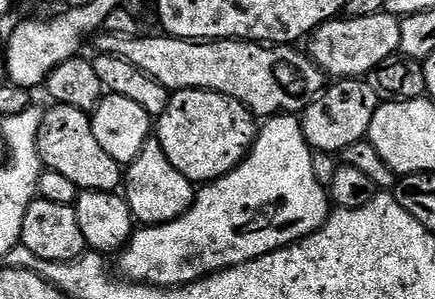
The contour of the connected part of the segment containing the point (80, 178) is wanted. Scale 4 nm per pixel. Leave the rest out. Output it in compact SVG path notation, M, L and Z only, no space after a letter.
M56 104L50 107L45 110L43 124L39 128L39 156L42 167L67 176L67 180L71 180L71 184L75 184L78 191L120 191L123 186L123 167L111 160L111 156L107 156L103 148L99 148L99 140L95 140L92 117L79 108Z

